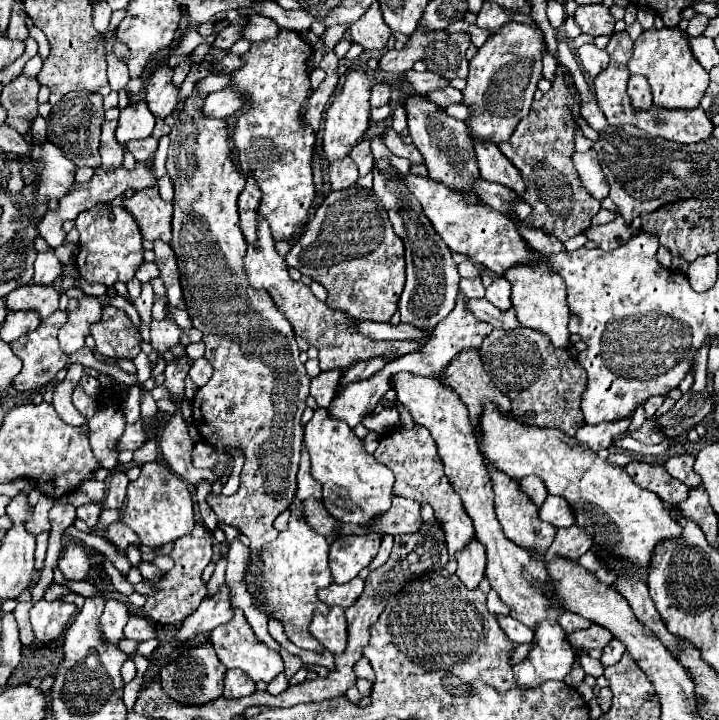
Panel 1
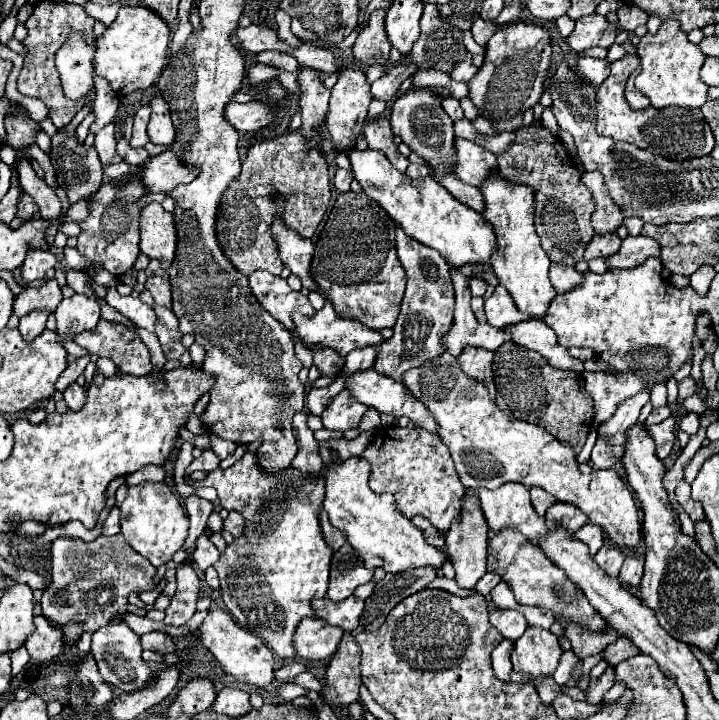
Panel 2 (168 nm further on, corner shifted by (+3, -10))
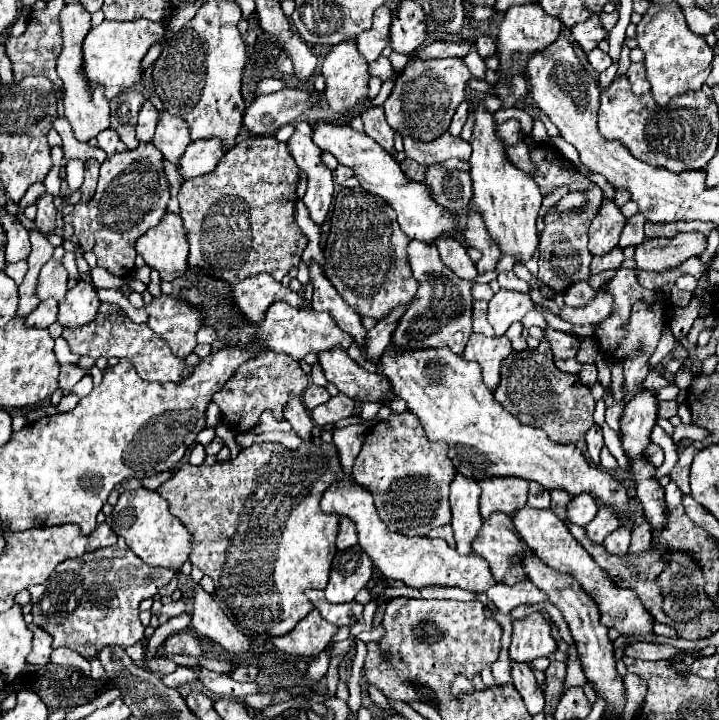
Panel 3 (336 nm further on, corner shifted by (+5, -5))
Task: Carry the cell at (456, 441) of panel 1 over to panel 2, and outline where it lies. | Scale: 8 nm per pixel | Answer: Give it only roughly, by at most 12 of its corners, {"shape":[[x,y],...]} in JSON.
{"shape":[[374,368],[344,376],[358,402],[382,414],[408,416],[418,428],[438,430],[402,382]]}

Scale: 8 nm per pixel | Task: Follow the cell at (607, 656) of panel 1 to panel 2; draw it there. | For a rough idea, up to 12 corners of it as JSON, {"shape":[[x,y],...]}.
{"shape":[[608,668],[598,680],[590,680],[584,700],[602,704],[614,684],[614,670]]}

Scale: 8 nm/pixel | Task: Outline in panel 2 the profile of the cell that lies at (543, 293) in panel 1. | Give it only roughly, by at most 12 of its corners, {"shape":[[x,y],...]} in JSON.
{"shape":[[498,170],[480,186],[492,270],[520,312],[556,296],[534,228],[534,188]]}

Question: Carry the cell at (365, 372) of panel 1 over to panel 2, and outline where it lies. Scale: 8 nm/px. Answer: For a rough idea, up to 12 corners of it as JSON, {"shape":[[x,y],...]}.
{"shape":[[396,230],[408,274],[394,336],[374,370],[406,370],[446,350],[454,288],[440,252]]}

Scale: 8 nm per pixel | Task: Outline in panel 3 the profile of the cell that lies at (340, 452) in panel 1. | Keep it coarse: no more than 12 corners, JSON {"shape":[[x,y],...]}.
{"shape":[[344,475],[320,501],[354,521],[358,545],[408,587],[496,583],[486,559],[444,539],[406,537],[368,487]]}

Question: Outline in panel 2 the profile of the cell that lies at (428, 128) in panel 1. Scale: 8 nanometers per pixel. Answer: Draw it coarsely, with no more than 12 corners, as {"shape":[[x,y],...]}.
{"shape":[[432,88],[392,104],[390,124],[412,152],[450,172],[454,122]]}

